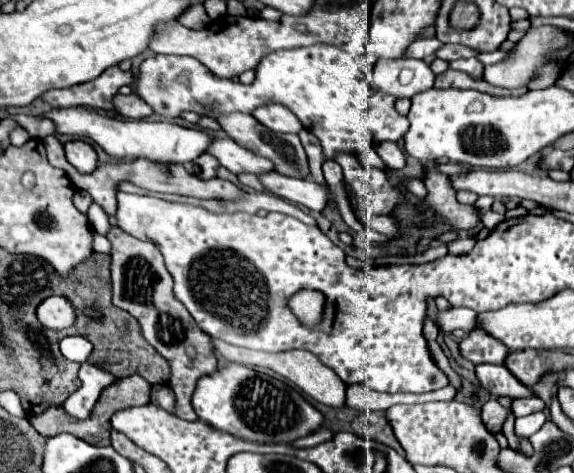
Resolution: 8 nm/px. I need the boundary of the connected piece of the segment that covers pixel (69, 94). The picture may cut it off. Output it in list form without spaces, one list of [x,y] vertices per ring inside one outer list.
[[[111,66],[111,70],[105,70],[99,78],[87,84],[77,84],[63,90],[49,90],[41,98],[55,108],[93,106],[113,110],[111,98],[117,94],[121,86],[131,84],[131,80],[133,80],[131,72],[121,72],[119,66]]]

